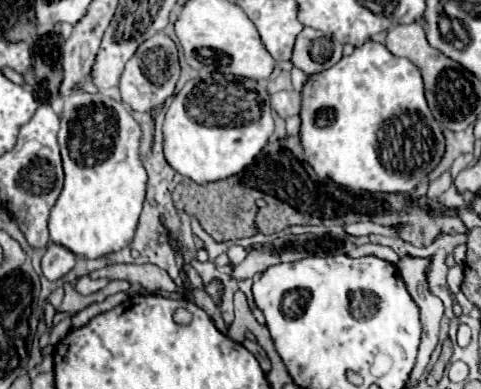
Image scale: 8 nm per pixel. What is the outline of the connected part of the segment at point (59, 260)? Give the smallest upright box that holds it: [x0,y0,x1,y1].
[41,242,77,280]

